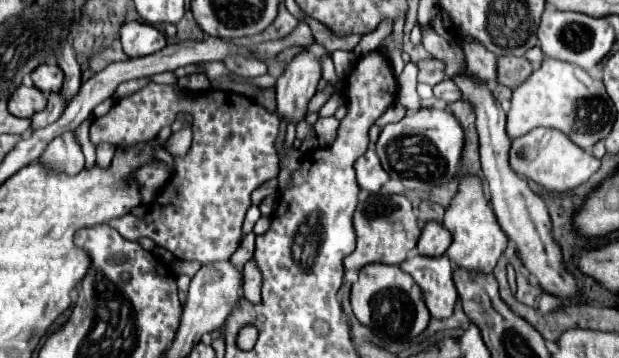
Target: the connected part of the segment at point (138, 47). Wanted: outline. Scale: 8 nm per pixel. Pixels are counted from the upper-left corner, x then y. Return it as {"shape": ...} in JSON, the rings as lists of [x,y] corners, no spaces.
{"shape":[[[126,22],[120,28],[120,40],[128,58],[148,56],[166,46],[166,38],[154,26],[142,22]]]}

